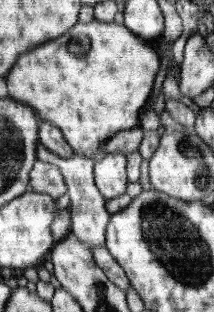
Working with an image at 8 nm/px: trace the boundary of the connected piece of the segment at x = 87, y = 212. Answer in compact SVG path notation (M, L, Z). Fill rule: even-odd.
M42 143L36 145L36 158L42 162L49 162L60 169L63 182L68 188L69 212L71 216L70 235L73 235L80 242L89 246L102 246L105 244L105 230L110 218L110 213L106 210L106 198L102 197L94 180L95 160L74 154L64 158L58 156L54 151L48 150Z

